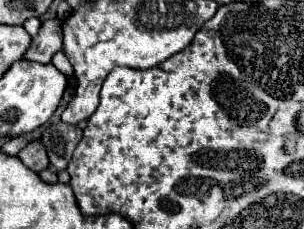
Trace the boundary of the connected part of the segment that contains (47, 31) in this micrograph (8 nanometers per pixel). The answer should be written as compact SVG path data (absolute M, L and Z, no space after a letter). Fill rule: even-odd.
M48 19L42 23L40 33L32 39L32 45L24 53L24 59L38 61L38 63L50 63L54 53L60 47L62 47L62 21Z

